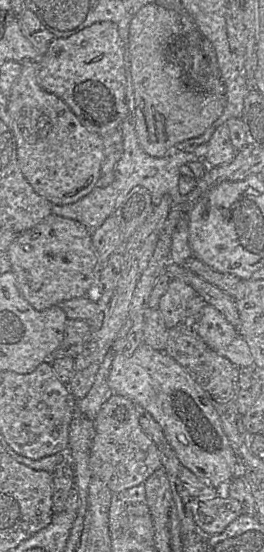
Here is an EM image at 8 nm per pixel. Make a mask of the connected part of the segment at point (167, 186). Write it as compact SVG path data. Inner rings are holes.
M128 108L128 115L121 124L121 134L123 153L115 166L114 180L105 187L96 186L89 194L74 203L67 205L54 204L52 206L52 213L79 221L93 233L109 216L114 215L115 211L125 201L129 192L135 186L140 186L149 191L154 205L157 205L162 197L169 195L173 206L185 211L186 217L186 199L180 194L178 187L180 167L198 160L198 158L193 153L182 152L178 149L173 149L161 158L152 157L147 154L139 144L136 135L135 108Z

